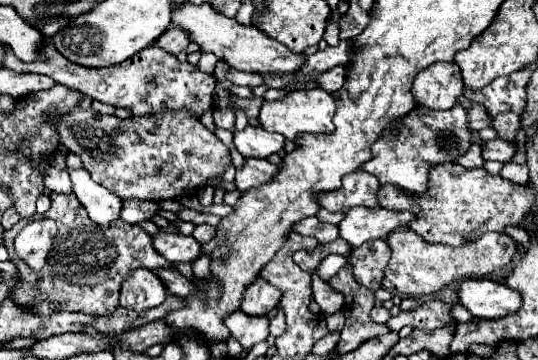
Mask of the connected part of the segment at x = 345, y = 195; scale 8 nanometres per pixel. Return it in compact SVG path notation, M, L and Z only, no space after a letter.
M355 171L343 177L341 189L317 193L313 199L317 199L317 203L323 209L347 213L351 207L357 205L379 207L377 193L379 193L379 181L365 171Z

